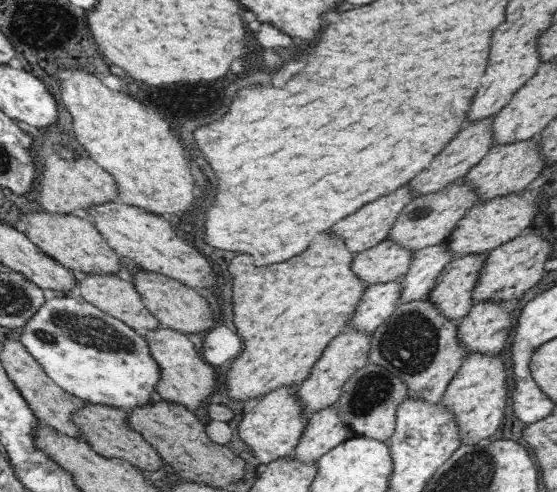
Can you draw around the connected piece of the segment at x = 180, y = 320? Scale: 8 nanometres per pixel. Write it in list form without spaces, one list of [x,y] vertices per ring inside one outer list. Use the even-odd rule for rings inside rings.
[[[134,269],[130,274],[132,276],[131,283],[141,294],[144,306],[158,319],[160,326],[190,334],[206,333],[214,327],[220,326],[214,321],[210,304],[204,296],[200,295],[198,291],[196,292],[196,289],[173,278],[146,269]]]

